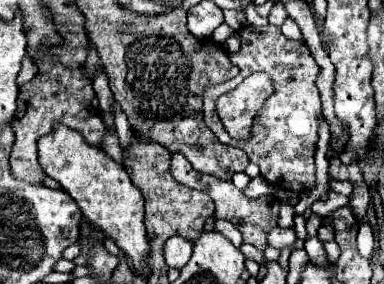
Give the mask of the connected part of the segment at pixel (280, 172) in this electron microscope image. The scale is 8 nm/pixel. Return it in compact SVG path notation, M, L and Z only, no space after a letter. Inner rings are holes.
M247 25L239 29L241 37L241 49L235 53L229 53L229 59L233 65L237 65L241 71L235 79L229 79L219 85L209 85L205 87L203 93L203 113L205 113L205 123L207 127L227 145L237 145L241 147L249 161L259 165L261 177L267 179L271 185L281 185L283 189L301 193L313 187L315 183L315 165L313 165L313 155L315 155L315 143L317 143L317 115L321 111L321 101L319 101L319 89L315 85L317 75L319 75L319 65L315 63L311 51L303 41L293 41L287 39L279 27L267 25L267 27L253 27ZM255 71L265 71L273 79L273 95L265 101L261 113L253 121L253 133L245 141L237 141L229 137L225 131L217 111L215 111L215 99L231 89L235 89L245 77L249 77Z

